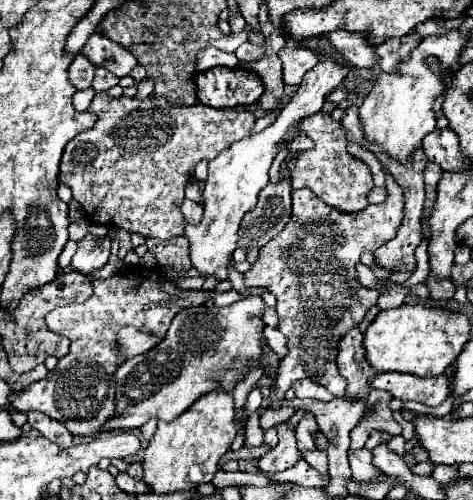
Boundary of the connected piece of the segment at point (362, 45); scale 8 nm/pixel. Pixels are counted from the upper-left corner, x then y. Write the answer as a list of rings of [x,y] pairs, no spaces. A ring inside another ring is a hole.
[[[331,31],[323,33],[331,47],[341,55],[341,59],[353,67],[375,67],[375,55],[367,41],[367,35],[349,33],[349,31]]]

